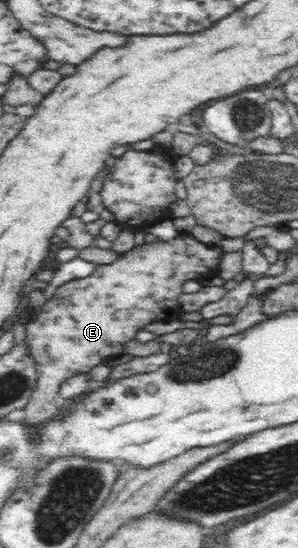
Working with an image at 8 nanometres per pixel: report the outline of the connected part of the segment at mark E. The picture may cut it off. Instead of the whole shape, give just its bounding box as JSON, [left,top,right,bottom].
[24,232,224,424]

